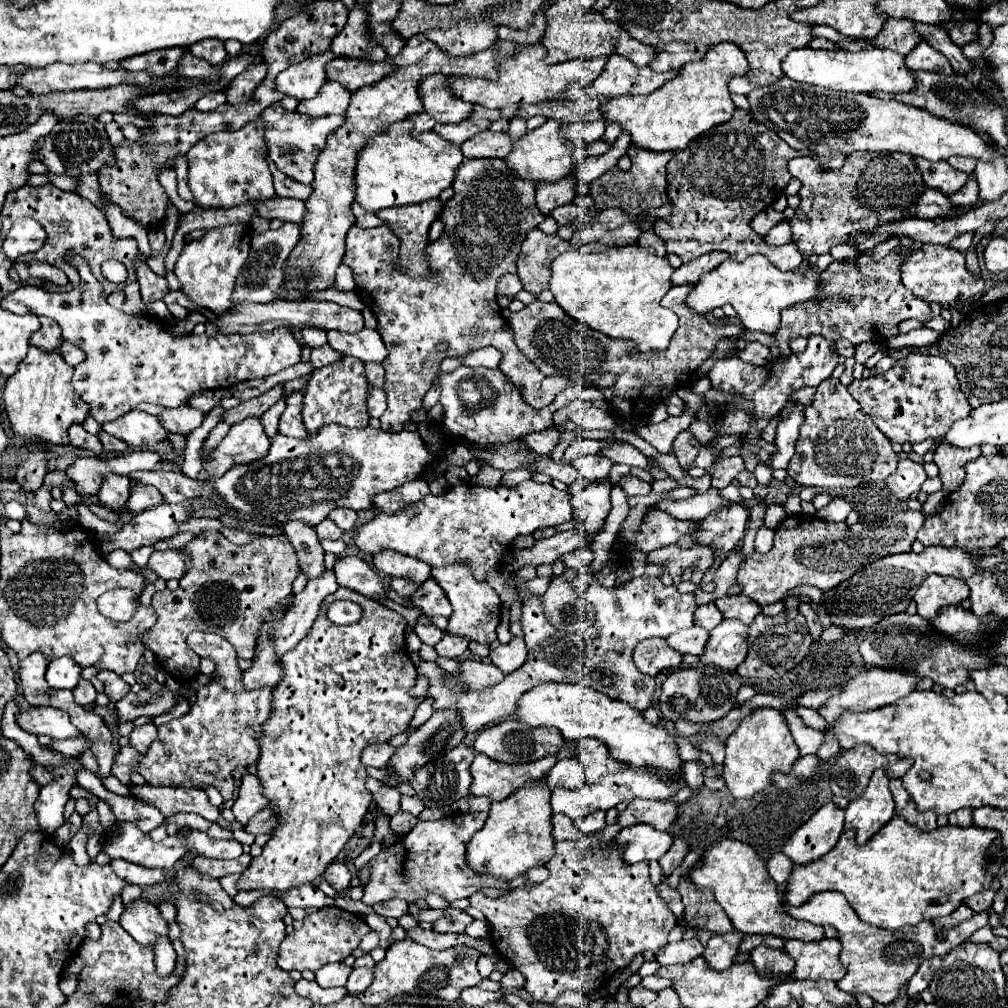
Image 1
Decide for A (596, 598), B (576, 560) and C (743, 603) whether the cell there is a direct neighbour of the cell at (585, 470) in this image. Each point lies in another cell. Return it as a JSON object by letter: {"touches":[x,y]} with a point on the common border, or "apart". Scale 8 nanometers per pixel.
{"A":"apart","B":"apart","C":"apart"}

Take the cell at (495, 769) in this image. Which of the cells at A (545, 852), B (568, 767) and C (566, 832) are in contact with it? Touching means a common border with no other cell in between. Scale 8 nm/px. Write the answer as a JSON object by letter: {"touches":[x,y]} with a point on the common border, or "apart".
{"A":{"touches":[518,790]},"B":{"touches":[549,769]},"C":"apart"}

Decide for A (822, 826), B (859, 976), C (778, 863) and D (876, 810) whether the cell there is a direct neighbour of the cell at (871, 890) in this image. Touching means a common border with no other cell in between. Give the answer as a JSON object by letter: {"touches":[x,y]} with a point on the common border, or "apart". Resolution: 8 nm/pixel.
{"A":{"touches":[822,855]},"B":{"touches":[854,911]},"C":{"touches":[789,876]},"D":{"touches":[869,838]}}

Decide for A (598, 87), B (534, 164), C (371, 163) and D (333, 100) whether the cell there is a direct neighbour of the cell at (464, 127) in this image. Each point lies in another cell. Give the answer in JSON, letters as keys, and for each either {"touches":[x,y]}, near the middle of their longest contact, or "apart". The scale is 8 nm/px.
{"A":"apart","B":"apart","C":{"touches":[445,138]},"D":"apart"}

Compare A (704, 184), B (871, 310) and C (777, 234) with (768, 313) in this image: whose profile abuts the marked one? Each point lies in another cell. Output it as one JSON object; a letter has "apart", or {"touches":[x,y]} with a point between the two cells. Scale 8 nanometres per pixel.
{"A":{"touches":[764,258]},"B":{"touches":[798,303]},"C":"apart"}

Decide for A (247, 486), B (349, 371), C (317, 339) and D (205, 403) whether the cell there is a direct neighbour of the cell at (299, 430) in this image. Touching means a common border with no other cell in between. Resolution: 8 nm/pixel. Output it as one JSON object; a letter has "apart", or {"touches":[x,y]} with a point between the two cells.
{"A":{"touches":[293,436]},"B":{"touches":[301,411]},"C":"apart","D":"apart"}

